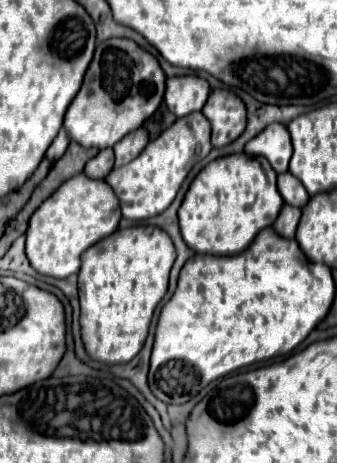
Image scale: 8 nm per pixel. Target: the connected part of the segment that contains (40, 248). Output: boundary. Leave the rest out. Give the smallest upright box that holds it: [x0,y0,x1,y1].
[26,172,120,278]

